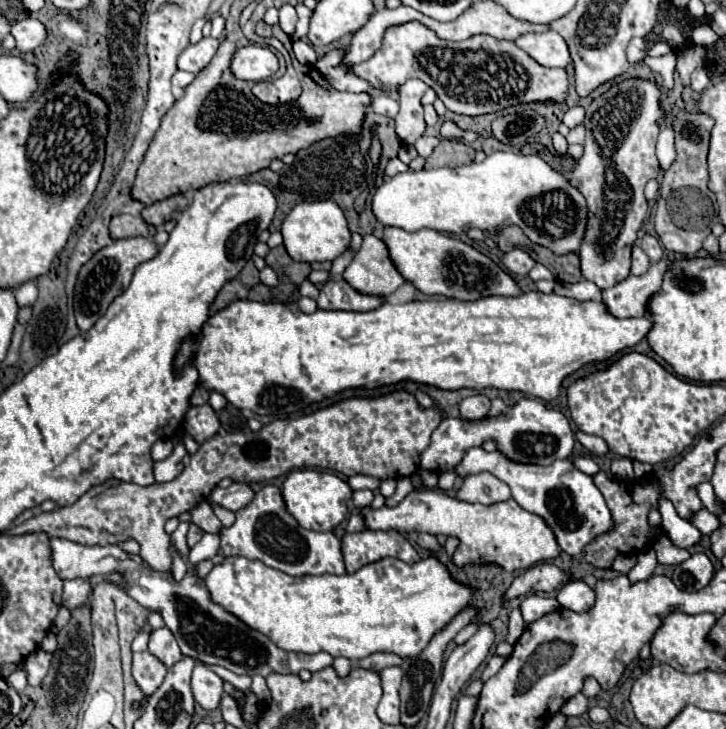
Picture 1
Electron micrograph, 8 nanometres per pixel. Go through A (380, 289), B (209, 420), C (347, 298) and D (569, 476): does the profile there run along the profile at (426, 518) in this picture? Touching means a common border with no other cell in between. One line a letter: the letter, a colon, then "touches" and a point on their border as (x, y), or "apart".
A: apart
B: apart
C: apart
D: touches (537, 516)

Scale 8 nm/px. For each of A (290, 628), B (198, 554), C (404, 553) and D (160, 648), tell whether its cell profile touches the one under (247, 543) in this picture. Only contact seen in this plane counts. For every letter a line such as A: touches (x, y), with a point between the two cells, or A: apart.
A: touches (282, 570)
B: touches (220, 541)
C: touches (342, 556)
D: apart

